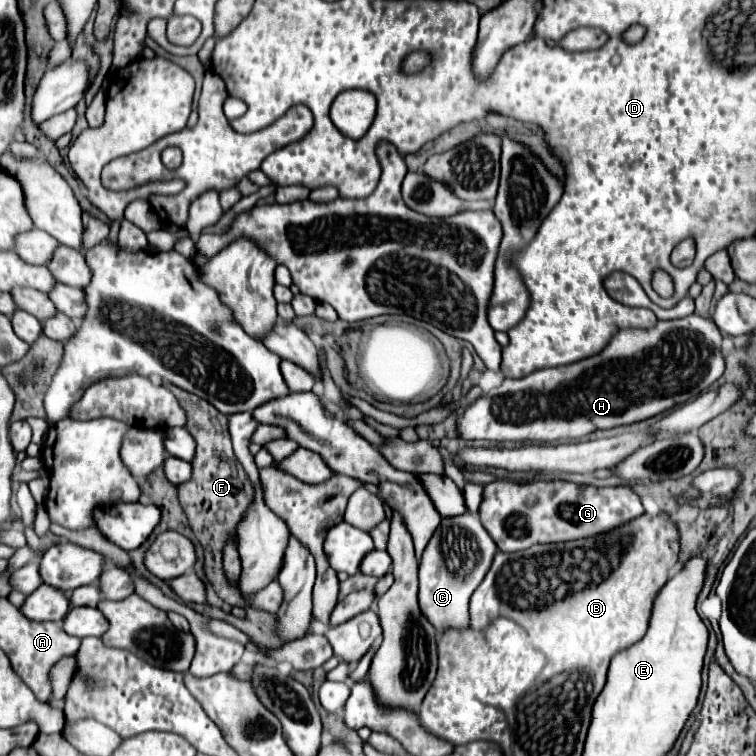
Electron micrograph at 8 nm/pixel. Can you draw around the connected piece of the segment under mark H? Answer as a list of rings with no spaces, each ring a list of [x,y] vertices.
[[[688,316],[680,322],[680,332],[678,332],[678,320],[668,320],[668,322],[658,322],[654,328],[650,330],[620,330],[610,344],[596,356],[580,360],[576,364],[568,364],[568,366],[558,366],[558,368],[546,368],[546,370],[536,370],[526,378],[504,378],[500,386],[492,388],[488,394],[484,394],[482,398],[478,398],[476,402],[472,402],[460,416],[456,422],[456,432],[458,438],[464,440],[488,440],[488,442],[556,442],[556,440],[576,440],[582,438],[594,430],[608,430],[608,428],[616,428],[616,426],[624,426],[624,424],[634,424],[640,420],[648,420],[656,414],[662,414],[678,404],[688,402],[690,398],[696,398],[698,394],[702,394],[706,388],[710,388],[722,374],[724,374],[724,354],[720,350],[722,346],[722,332],[718,330],[718,326],[714,324],[714,320],[702,318],[702,316]]]

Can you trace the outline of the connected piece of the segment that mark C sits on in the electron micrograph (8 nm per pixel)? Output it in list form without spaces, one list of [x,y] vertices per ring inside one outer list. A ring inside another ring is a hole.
[[[460,514],[444,518],[424,548],[420,560],[420,590],[418,604],[424,618],[436,628],[436,632],[464,630],[470,626],[468,600],[480,586],[496,554],[496,544],[480,522],[478,514]]]

